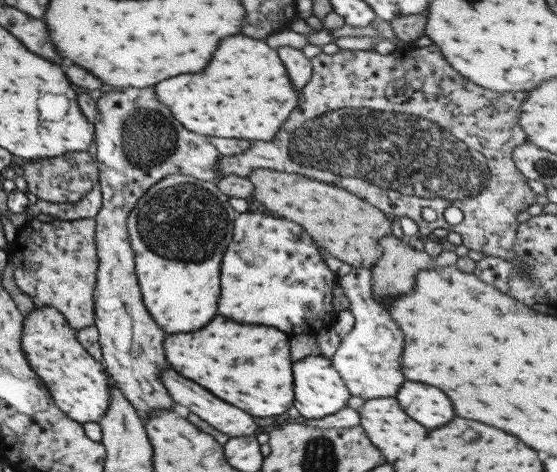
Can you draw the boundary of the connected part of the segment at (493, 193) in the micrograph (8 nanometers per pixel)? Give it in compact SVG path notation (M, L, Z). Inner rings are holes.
M411 44L410 46L404 46L400 49L394 50L394 52L390 53L390 55L380 55L380 53L377 53L375 51L352 51L352 49L348 47L347 49L342 49L341 51L338 51L338 53L336 53L335 55L325 55L324 53L322 53L314 57L311 62L313 73L310 78L310 81L304 86L304 89L302 89L302 93L300 93L300 99L298 99L298 109L294 109L294 111L292 111L290 119L286 119L286 121L284 121L284 125L280 127L280 131L276 133L276 137L274 137L274 139L272 139L270 143L262 143L262 141L256 141L256 145L252 143L252 145L250 145L250 149L246 149L246 151L244 151L244 153L240 153L240 155L230 155L230 157L224 157L224 155L222 155L222 157L220 157L217 163L218 172L220 172L220 176L222 176L222 178L230 175L236 175L246 178L250 176L250 173L252 173L254 169L262 168L274 169L274 171L286 171L286 173L300 173L300 175L304 177L312 177L312 179L318 179L318 181L334 183L334 185L340 185L342 189L348 190L350 193L358 195L358 197L362 197L362 199L366 199L368 203L371 203L372 205L374 205L374 207L377 207L380 211L383 211L391 220L399 219L400 217L410 217L410 219L413 219L419 226L418 234L420 235L428 235L428 233L432 233L434 229L440 229L440 227L442 227L442 229L447 229L449 232L454 231L454 233L459 233L461 235L463 244L468 247L468 249L472 251L480 251L482 253L485 253L487 256L496 256L504 258L505 260L512 262L514 267L519 272L525 273L525 265L523 265L523 263L521 263L521 261L519 261L519 259L515 257L515 235L517 234L517 229L520 225L520 223L516 220L516 215L518 215L520 211L526 211L528 207L530 207L530 205L534 205L534 203L536 203L537 194L534 193L534 191L529 187L527 183L527 178L516 167L516 164L513 160L513 151L517 147L519 147L519 145L522 145L528 141L526 133L524 133L522 126L518 123L518 111L520 111L520 105L522 105L522 101L526 99L526 95L528 95L528 93L520 93L520 91L510 91L510 93L495 92L484 87L480 87L475 83L472 83L472 81L458 74L458 71L455 71L454 69L452 69L452 67L450 67L450 65L448 65L448 62L444 60L444 56L442 56L442 52L438 51L438 45L434 44L430 44L429 47L417 47ZM268 145L276 145L276 149L272 149L272 151L278 151L278 153L272 153L272 155L278 155L278 157L268 157L268 149L266 149ZM450 206L456 206L458 207L458 209L461 209L464 218L460 224L451 225L448 224L446 220L444 220L444 209ZM424 207L430 207L430 209L434 209L434 211L436 211L437 219L435 221L426 221L422 218L422 209L424 209Z

